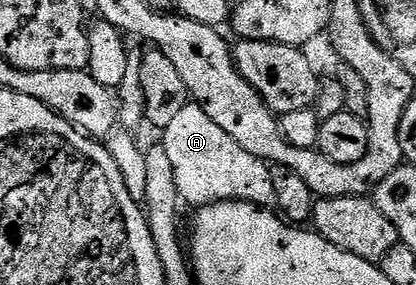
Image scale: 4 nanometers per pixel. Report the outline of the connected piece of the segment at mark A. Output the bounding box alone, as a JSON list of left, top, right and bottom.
[162,103,275,209]

